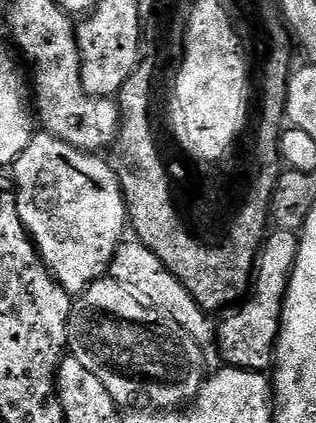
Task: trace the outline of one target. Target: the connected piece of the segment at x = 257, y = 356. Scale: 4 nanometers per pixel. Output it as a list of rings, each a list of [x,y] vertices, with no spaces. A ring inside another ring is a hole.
[[[277,228],[266,237],[259,255],[259,269],[255,274],[253,299],[251,294],[248,300],[230,309],[215,330],[215,346],[221,349],[221,358],[225,361],[222,363],[226,367],[258,372],[274,369],[277,338],[281,335],[281,313],[298,252],[299,238],[294,231]]]

